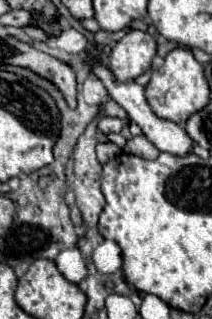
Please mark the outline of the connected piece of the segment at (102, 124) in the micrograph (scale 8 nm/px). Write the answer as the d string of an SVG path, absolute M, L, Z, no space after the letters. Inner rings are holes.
M101 116L97 128L107 136L111 132L121 132L121 128L125 126L125 122L121 118L109 118L109 116Z

